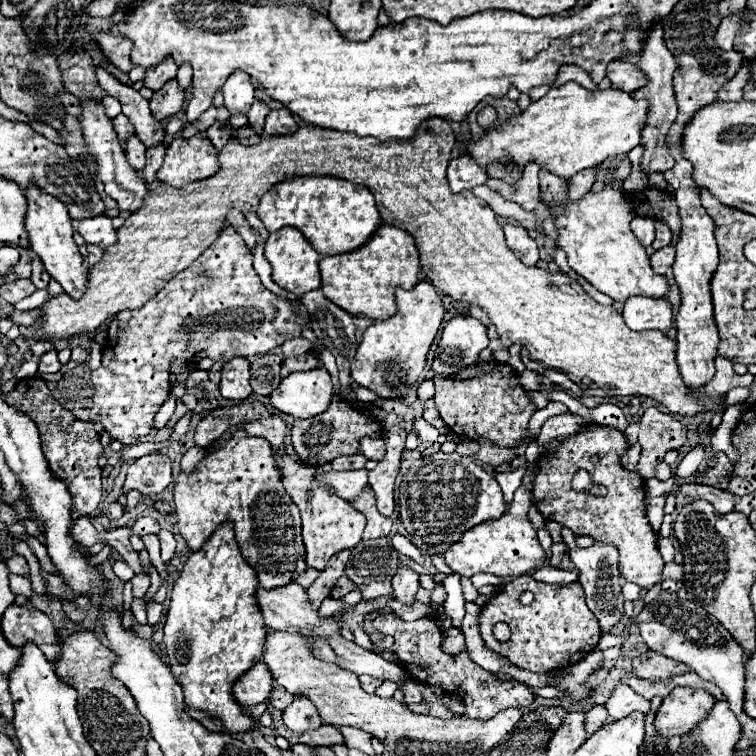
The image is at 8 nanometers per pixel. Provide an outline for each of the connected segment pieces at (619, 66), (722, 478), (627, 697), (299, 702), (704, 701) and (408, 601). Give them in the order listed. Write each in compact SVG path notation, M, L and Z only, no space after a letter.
M627 60L611 62L607 68L607 78L613 82L615 88L619 88L627 94L633 94L635 90L639 90L647 84L647 76L639 70L639 66L633 62L627 62Z
M717 452L715 458L701 472L695 474L695 482L727 490L731 474L733 474L733 464L729 462L729 458L723 452Z
M619 684L613 690L613 694L611 694L609 702L607 702L607 712L609 712L609 716L613 720L621 720L621 718L625 718L625 716L629 716L633 712L641 712L641 714L647 716L649 710L651 710L651 702L645 696L633 692L625 684Z
M295 694L295 700L283 710L283 722L295 734L319 728L323 724L323 720L317 716L317 708L313 706L313 702L301 694Z
M677 686L669 696L663 698L655 714L655 728L663 736L683 736L697 728L711 712L715 704L713 694L689 686Z
M399 568L393 578L393 596L405 606L413 606L415 594L419 590L419 574L409 568Z

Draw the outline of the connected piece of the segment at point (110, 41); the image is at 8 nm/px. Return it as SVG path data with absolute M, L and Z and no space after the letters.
M99 32L95 36L95 42L97 46L103 50L105 58L115 64L121 72L129 72L131 70L131 60L129 60L129 54L131 54L131 40L123 40L121 36L111 36L109 32Z

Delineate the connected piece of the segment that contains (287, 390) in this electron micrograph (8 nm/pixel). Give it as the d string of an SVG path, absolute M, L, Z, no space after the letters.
M315 368L315 370L307 370L307 372L291 372L269 394L271 406L283 414L291 414L293 418L313 418L313 416L321 414L329 406L331 398L333 398L333 384L331 384L329 372L325 368Z

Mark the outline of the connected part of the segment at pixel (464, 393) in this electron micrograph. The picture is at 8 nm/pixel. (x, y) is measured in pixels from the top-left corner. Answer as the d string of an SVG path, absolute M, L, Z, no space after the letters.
M477 362L457 374L435 374L435 408L451 432L463 438L487 436L497 446L515 446L519 440L529 438L529 420L537 406L531 402L519 382L519 374L501 362Z

